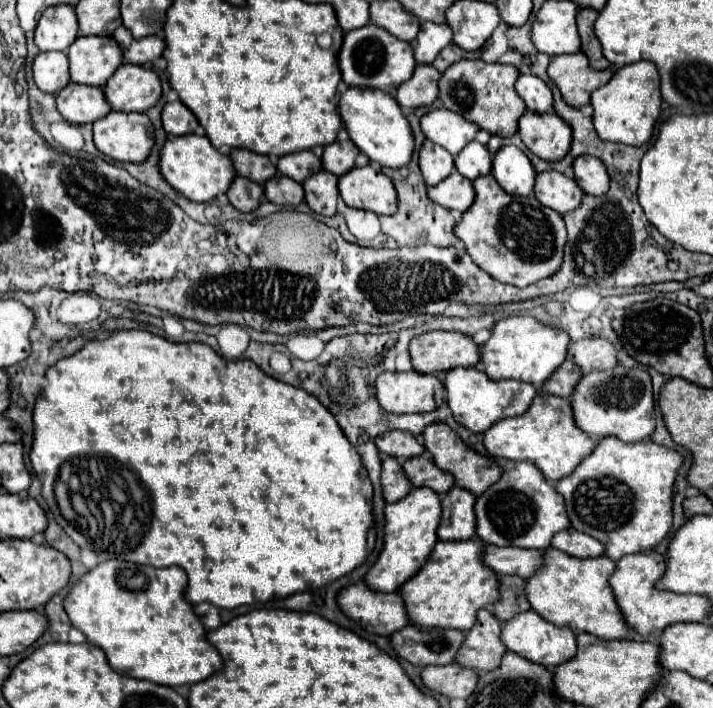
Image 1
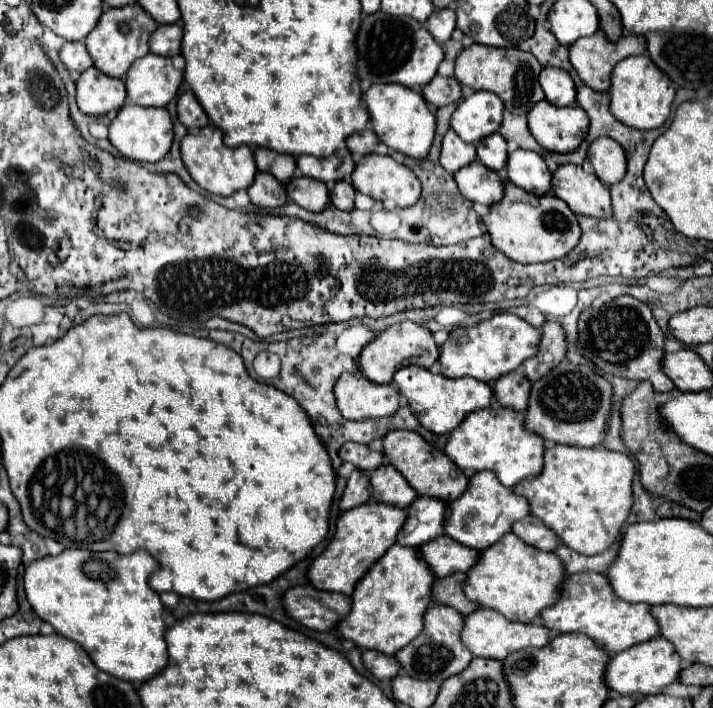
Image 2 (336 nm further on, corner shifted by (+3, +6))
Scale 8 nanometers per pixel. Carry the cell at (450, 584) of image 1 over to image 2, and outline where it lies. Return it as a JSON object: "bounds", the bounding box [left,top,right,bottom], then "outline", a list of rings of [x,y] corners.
{"bounds":[337,546,435,654],"outline":[[[391,546],[377,564],[369,568],[365,578],[355,586],[351,596],[353,610],[337,626],[341,638],[353,640],[361,650],[379,650],[395,654],[423,630],[423,618],[433,604],[433,582],[435,574],[423,562],[421,552],[411,546]]]}

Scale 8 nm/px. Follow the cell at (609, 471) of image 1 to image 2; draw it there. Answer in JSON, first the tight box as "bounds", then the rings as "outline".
{"bounds":[513,444,635,554],"outline":[[[553,444],[545,450],[545,466],[535,478],[521,480],[513,490],[531,504],[531,514],[541,518],[569,548],[579,554],[607,550],[621,532],[633,508],[635,462],[607,448],[581,448]]]}

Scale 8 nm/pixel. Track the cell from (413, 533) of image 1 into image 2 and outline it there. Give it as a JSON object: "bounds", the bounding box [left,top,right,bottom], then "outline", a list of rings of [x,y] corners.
{"bounds":[307,502,405,594],"outline":[[[367,502],[353,510],[347,510],[337,520],[337,532],[329,542],[327,550],[317,556],[307,572],[309,582],[317,590],[353,594],[357,582],[367,574],[367,570],[397,542],[397,530],[405,524],[405,510],[393,504]]]}

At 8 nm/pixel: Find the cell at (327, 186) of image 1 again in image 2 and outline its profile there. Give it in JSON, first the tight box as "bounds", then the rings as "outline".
{"bounds":[329,180,355,212],"outline":[[[347,180],[335,182],[333,188],[331,188],[331,192],[329,192],[329,196],[331,196],[331,204],[333,204],[337,210],[345,210],[345,212],[353,210],[355,188],[353,188],[351,182],[347,182]]]}

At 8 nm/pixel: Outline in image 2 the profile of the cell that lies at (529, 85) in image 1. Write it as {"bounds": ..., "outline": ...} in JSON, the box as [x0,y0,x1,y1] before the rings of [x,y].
{"bounds":[539,68,575,106],"outline":[[[543,68],[539,84],[545,92],[545,100],[553,106],[569,106],[575,102],[575,86],[571,76],[561,68]]]}

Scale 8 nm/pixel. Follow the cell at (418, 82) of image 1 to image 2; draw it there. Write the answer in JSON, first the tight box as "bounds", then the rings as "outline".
{"bounds":[421,74,461,108],"outline":[[[437,74],[429,84],[421,88],[421,94],[425,102],[439,108],[461,98],[461,84],[455,78],[443,78]]]}

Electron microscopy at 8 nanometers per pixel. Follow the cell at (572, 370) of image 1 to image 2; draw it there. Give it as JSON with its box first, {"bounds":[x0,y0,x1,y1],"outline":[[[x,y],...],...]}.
{"bounds":[493,370,531,412],"outline":[[[519,370],[505,374],[493,386],[495,400],[501,406],[507,406],[519,412],[525,412],[525,406],[529,406],[529,390],[531,390],[531,382]]]}

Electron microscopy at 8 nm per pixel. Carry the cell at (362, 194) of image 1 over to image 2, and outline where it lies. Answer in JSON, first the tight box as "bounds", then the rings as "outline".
{"bounds":[351,156,421,208],"outline":[[[363,156],[355,164],[351,180],[357,192],[381,202],[393,200],[399,208],[413,206],[421,196],[417,176],[407,166],[397,164],[391,156]]]}

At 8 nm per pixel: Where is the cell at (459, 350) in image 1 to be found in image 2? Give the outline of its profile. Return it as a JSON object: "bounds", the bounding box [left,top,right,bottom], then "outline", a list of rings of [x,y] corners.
{"bounds":[359,322,439,384],"outline":[[[401,322],[399,330],[397,330],[397,324],[393,324],[377,340],[365,346],[365,350],[359,356],[359,368],[361,368],[361,374],[365,374],[365,378],[379,384],[391,384],[393,374],[401,366],[417,364],[423,368],[431,368],[437,362],[437,358],[439,358],[439,346],[433,338],[433,332],[429,328],[423,328],[417,322]]]}

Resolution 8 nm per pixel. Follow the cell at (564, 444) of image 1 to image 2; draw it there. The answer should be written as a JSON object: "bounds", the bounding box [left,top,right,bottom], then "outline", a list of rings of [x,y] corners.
{"bounds":[445,406,545,486],"outline":[[[503,406],[485,408],[469,414],[461,426],[457,426],[449,434],[449,442],[445,446],[445,454],[465,472],[475,474],[481,470],[491,470],[497,474],[503,486],[515,486],[517,482],[537,476],[543,466],[545,440],[537,438],[537,434],[529,434],[525,430],[525,416],[517,410],[509,410]]]}

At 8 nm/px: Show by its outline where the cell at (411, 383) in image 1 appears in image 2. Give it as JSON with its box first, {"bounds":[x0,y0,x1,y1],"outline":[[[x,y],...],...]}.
{"bounds":[335,374,399,420],"outline":[[[341,374],[335,384],[337,408],[347,420],[383,418],[399,410],[397,388],[393,384],[369,382],[365,376]]]}

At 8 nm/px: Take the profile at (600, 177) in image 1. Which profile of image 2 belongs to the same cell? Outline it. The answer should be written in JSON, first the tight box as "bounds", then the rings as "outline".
{"bounds":[587,138,627,184],"outline":[[[611,138],[593,140],[589,144],[587,158],[589,158],[595,174],[599,176],[599,180],[605,184],[615,184],[625,176],[625,170],[627,170],[625,152]]]}

